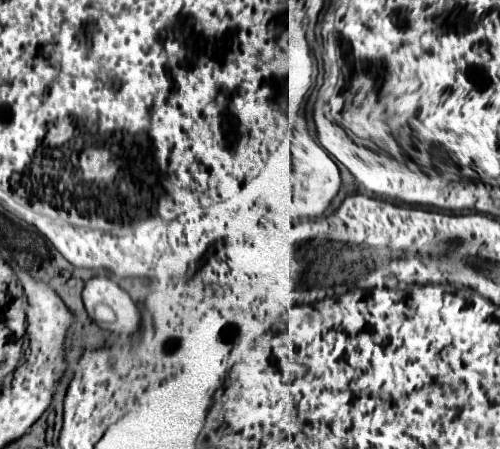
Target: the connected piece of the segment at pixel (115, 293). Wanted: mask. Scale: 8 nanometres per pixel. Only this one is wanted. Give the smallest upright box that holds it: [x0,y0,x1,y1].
[82,277,140,333]

